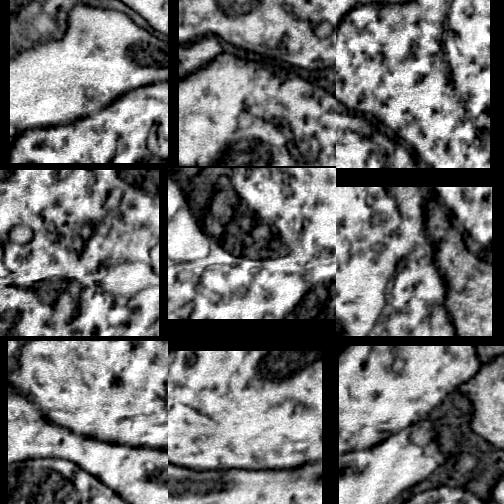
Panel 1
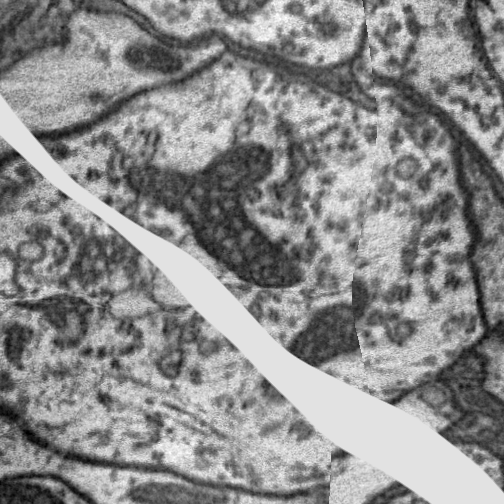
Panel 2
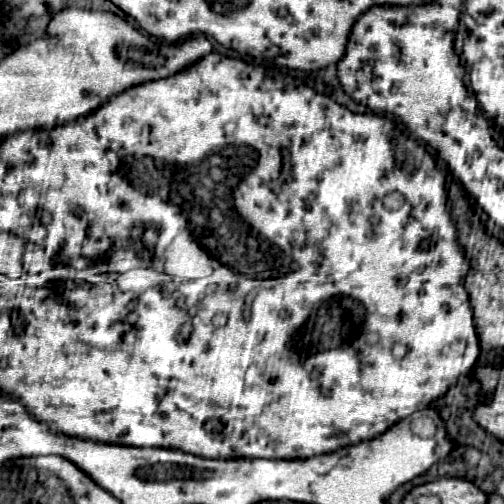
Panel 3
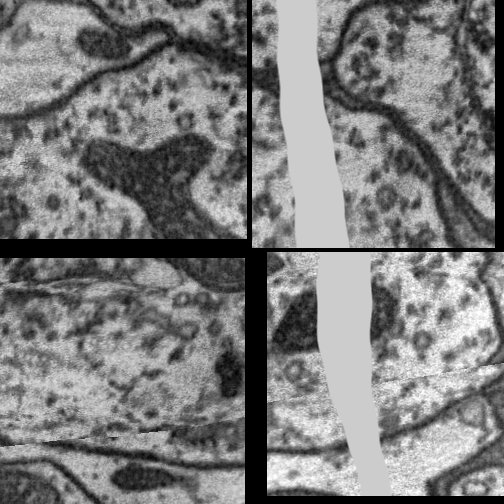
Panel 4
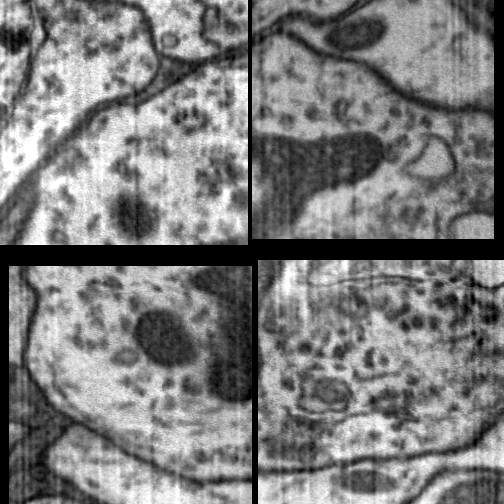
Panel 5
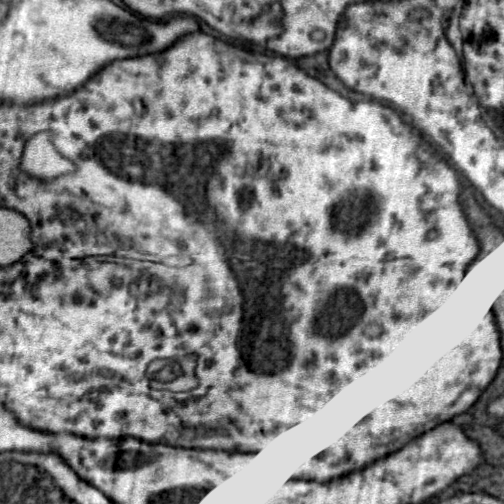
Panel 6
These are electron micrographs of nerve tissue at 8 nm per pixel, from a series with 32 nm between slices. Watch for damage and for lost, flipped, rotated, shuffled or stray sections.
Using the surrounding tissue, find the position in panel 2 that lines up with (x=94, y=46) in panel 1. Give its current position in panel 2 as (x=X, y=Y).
(x=97, y=52)

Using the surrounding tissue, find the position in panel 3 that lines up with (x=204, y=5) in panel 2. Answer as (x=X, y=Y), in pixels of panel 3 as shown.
(x=190, y=7)

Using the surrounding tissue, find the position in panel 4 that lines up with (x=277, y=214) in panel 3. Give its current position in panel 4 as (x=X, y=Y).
(x=231, y=206)

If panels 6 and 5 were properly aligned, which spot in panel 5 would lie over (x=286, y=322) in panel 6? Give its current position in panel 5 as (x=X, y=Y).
(x=214, y=347)

